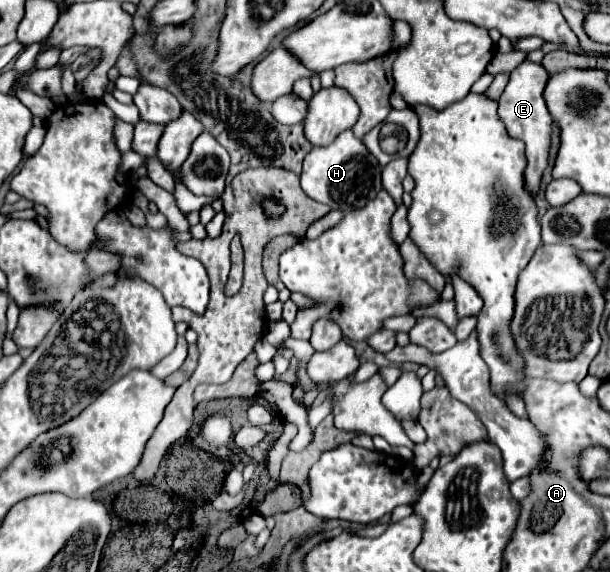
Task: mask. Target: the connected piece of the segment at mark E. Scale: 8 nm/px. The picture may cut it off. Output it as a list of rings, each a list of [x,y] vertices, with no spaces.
[[[523,61],[515,71],[511,71],[509,83],[507,83],[503,95],[499,97],[499,111],[497,111],[499,119],[505,123],[507,135],[513,137],[513,139],[521,139],[525,143],[527,167],[525,167],[525,173],[523,173],[523,183],[527,187],[527,191],[531,193],[531,197],[537,197],[541,175],[547,167],[549,149],[551,149],[553,117],[547,111],[547,105],[545,105],[545,99],[543,99],[543,89],[547,85],[547,79],[549,79],[549,75],[543,69],[543,65]]]

